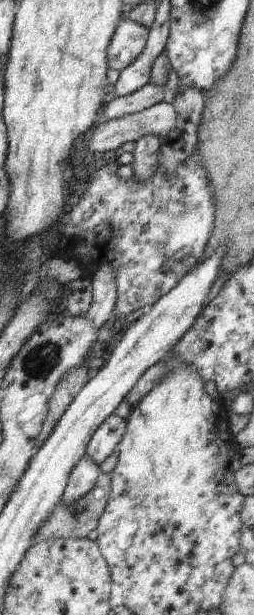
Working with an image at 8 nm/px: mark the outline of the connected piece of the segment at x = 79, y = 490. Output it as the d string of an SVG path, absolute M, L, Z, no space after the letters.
M83 456L69 474L62 502L69 505L87 495L95 487L100 473L100 467L89 456Z

